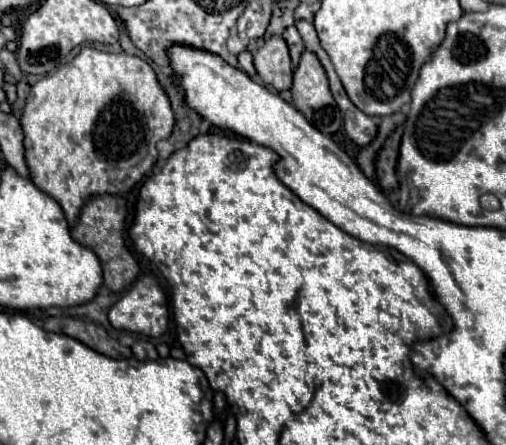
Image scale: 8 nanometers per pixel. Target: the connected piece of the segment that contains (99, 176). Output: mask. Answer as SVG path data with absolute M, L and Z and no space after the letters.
M83 47L73 61L59 67L55 73L45 75L31 87L21 125L25 131L25 159L31 171L31 181L61 205L69 225L73 225L83 203L91 195L127 193L153 169L159 157L157 143L173 133L175 113L153 67L145 59Z

